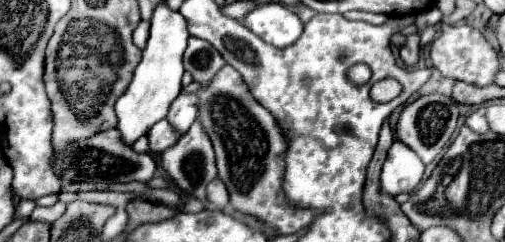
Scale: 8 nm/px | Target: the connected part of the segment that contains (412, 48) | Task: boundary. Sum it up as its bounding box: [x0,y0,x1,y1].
[401,35,419,65]

